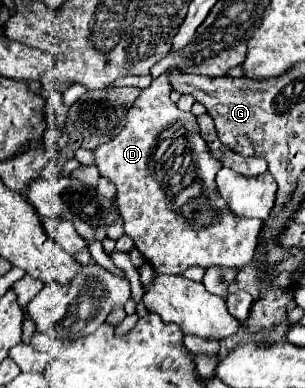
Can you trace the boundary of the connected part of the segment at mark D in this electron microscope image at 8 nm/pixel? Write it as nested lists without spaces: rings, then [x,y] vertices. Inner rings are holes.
[[[173,67],[161,77],[153,79],[147,89],[141,89],[141,95],[127,111],[127,123],[123,131],[93,151],[95,165],[101,175],[115,183],[115,203],[123,217],[125,233],[135,241],[135,247],[143,253],[143,257],[153,265],[155,271],[181,275],[191,265],[223,265],[243,269],[255,255],[257,233],[261,231],[263,221],[233,215],[233,211],[229,211],[229,205],[217,193],[215,173],[221,169],[221,163],[211,157],[207,143],[201,139],[197,117],[193,113],[177,109],[169,99],[169,75],[181,75],[181,71]]]

